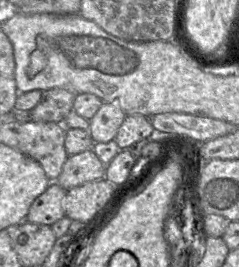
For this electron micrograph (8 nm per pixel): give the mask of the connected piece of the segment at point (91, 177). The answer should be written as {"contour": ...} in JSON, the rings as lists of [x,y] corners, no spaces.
{"contour":[[[93,149],[68,156],[56,181],[66,191],[84,183],[103,179],[106,166],[100,161]]]}

